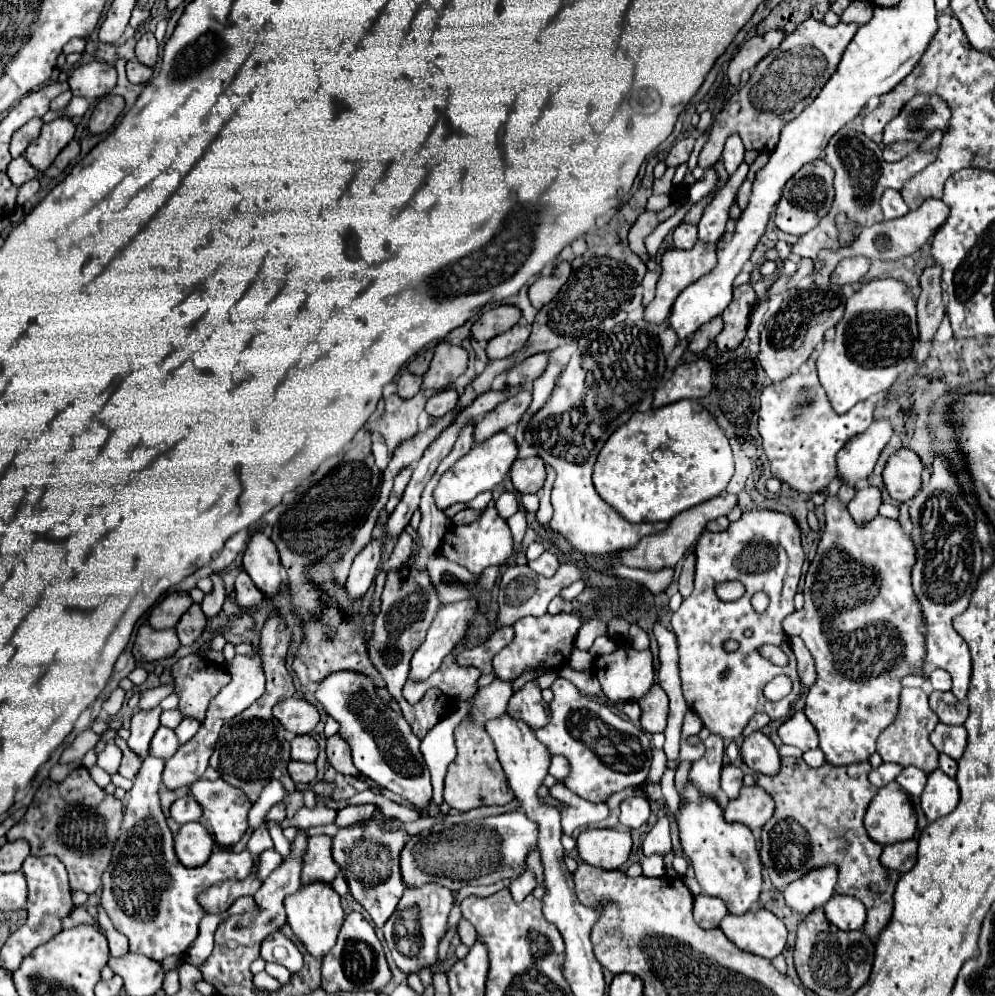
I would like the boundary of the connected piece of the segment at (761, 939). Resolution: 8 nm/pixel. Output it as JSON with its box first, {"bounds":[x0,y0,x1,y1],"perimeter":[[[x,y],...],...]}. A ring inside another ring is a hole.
{"bounds":[720,909,786,959],"perimeter":[[[768,909],[748,911],[740,917],[726,915],[720,923],[724,935],[742,951],[756,953],[758,957],[774,959],[786,947],[786,927]]]}

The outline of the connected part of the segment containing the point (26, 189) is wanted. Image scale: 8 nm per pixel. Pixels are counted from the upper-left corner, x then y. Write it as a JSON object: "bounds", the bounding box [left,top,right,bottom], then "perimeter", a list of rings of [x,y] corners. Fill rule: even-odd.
{"bounds":[18,179,40,205],"perimeter":[[[32,179],[32,181],[26,181],[22,187],[20,187],[20,193],[18,193],[18,203],[22,205],[22,203],[26,203],[36,191],[38,191],[38,187],[40,187],[40,183],[36,181],[36,179]]]}

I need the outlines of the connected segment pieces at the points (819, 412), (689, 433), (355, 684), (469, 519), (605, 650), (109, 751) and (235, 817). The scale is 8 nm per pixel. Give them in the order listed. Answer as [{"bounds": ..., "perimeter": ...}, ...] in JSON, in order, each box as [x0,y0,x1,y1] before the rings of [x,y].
[{"bounds":[758,373,874,495],"perimeter":[[[794,373],[780,383],[764,387],[760,395],[758,433],[762,435],[762,445],[770,459],[772,475],[790,485],[794,491],[806,495],[826,487],[838,475],[836,453],[850,437],[868,429],[868,425],[874,421],[872,413],[874,403],[870,399],[856,403],[844,415],[834,413],[816,373]]]},{"bounds":[594,401,732,523],"perimeter":[[[676,401],[646,413],[634,413],[632,419],[610,435],[594,465],[594,487],[598,495],[606,503],[612,503],[612,507],[630,523],[672,521],[680,511],[686,511],[726,491],[732,475],[732,449],[714,417],[698,401]]]},{"bounds":[314,671,432,809],"perimeter":[[[334,671],[318,681],[314,695],[324,711],[340,723],[338,735],[350,745],[354,767],[364,777],[394,791],[416,809],[424,809],[430,803],[432,783],[428,765],[420,753],[420,739],[412,733],[404,715],[392,711],[390,705],[382,701],[368,675],[358,671]]]},{"bounds":[452,509,480,525],"perimeter":[[[462,509],[460,513],[456,513],[456,515],[452,517],[452,523],[454,523],[454,525],[468,525],[468,523],[474,523],[478,517],[480,517],[480,513],[478,513],[478,511]]]},{"bounds":[588,635,616,657],"perimeter":[[[608,635],[598,637],[598,639],[594,641],[594,645],[588,649],[588,653],[590,653],[592,657],[608,655],[608,653],[614,653],[614,651],[616,651],[616,643],[614,643],[614,639],[612,639],[612,637],[608,637]]]},{"bounds":[98,743,122,775],"perimeter":[[[108,743],[106,749],[98,755],[98,765],[110,775],[114,775],[120,767],[120,759],[122,759],[122,751],[114,743]]]},{"bounds":[190,779,252,847],"perimeter":[[[200,779],[194,785],[190,785],[190,795],[202,807],[202,819],[200,819],[200,823],[208,829],[208,833],[214,837],[214,841],[220,847],[232,847],[232,845],[236,845],[242,839],[242,835],[248,829],[246,817],[248,817],[248,811],[250,811],[252,803],[250,803],[250,799],[246,801],[246,795],[242,795],[240,789],[228,785],[224,779],[216,779],[216,781]]]}]

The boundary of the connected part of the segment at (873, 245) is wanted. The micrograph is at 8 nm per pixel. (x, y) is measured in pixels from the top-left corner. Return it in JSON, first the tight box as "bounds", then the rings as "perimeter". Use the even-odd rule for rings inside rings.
{"bounds":[818,199,950,277],"perimeter":[[[928,199],[918,209],[906,213],[904,217],[864,227],[862,233],[860,233],[860,237],[852,245],[840,247],[840,249],[822,249],[818,253],[818,259],[822,261],[822,269],[818,273],[824,275],[824,277],[830,277],[830,273],[834,271],[834,267],[836,267],[836,263],[840,259],[856,257],[856,255],[864,255],[868,259],[882,259],[882,261],[898,261],[902,257],[908,257],[908,255],[916,253],[934,235],[934,231],[938,231],[938,227],[942,227],[946,223],[948,215],[950,215],[950,211],[948,211],[948,207],[946,207],[944,201]]]}

